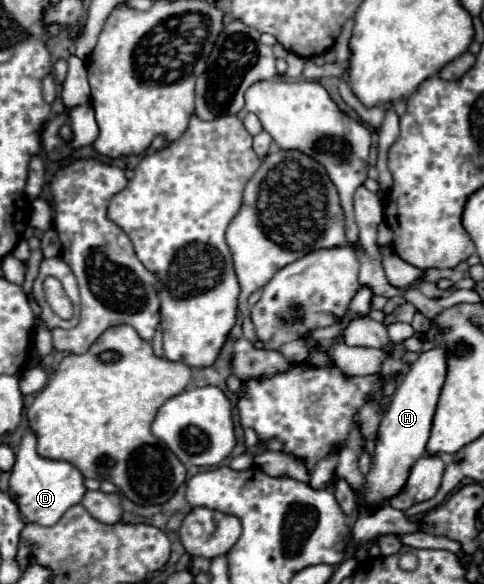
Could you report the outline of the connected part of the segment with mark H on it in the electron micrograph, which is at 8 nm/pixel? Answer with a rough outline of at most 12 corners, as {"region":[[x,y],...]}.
{"region":[[423,351],[381,419],[365,505],[397,495],[425,453],[447,373]]}

